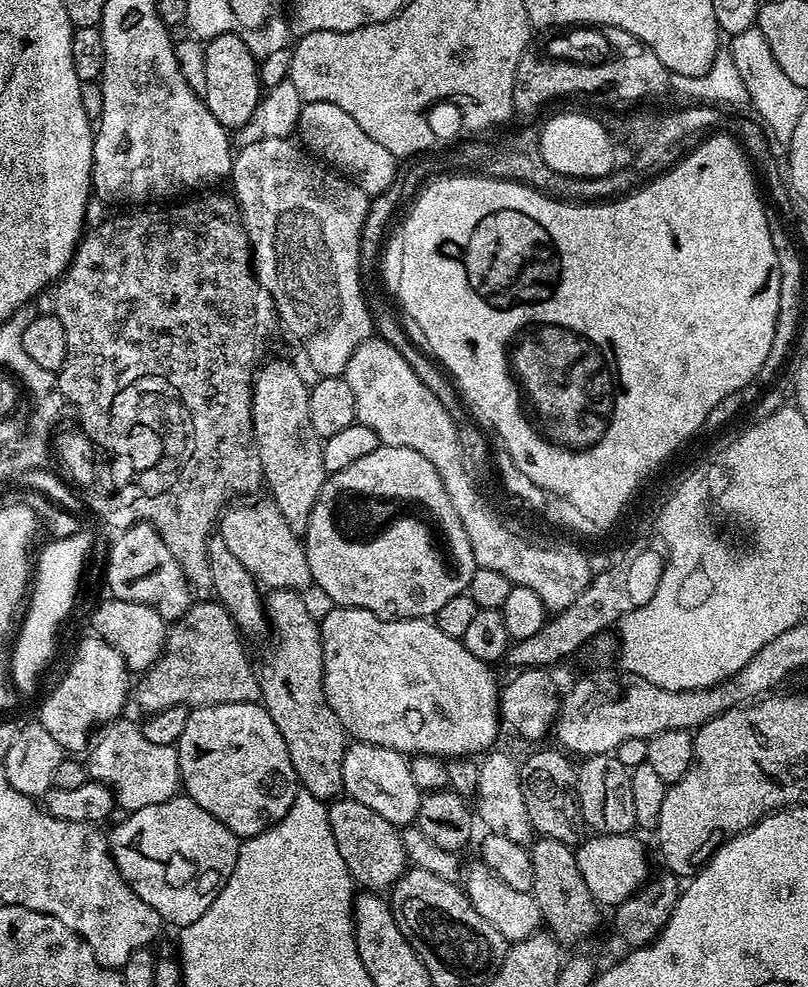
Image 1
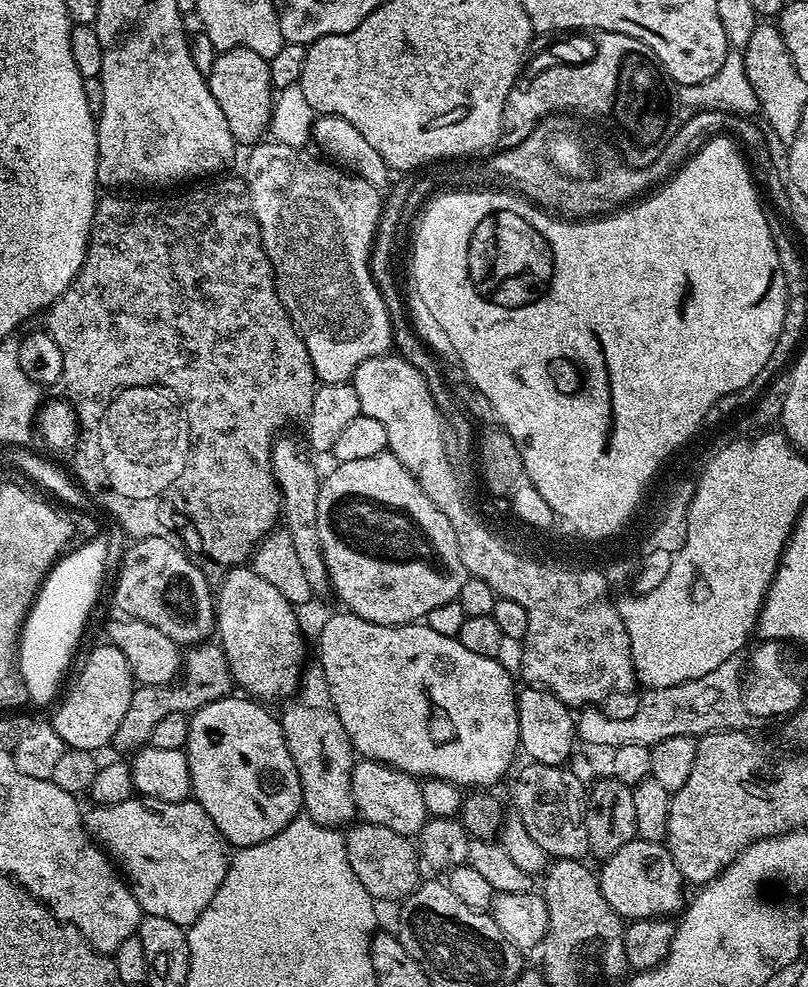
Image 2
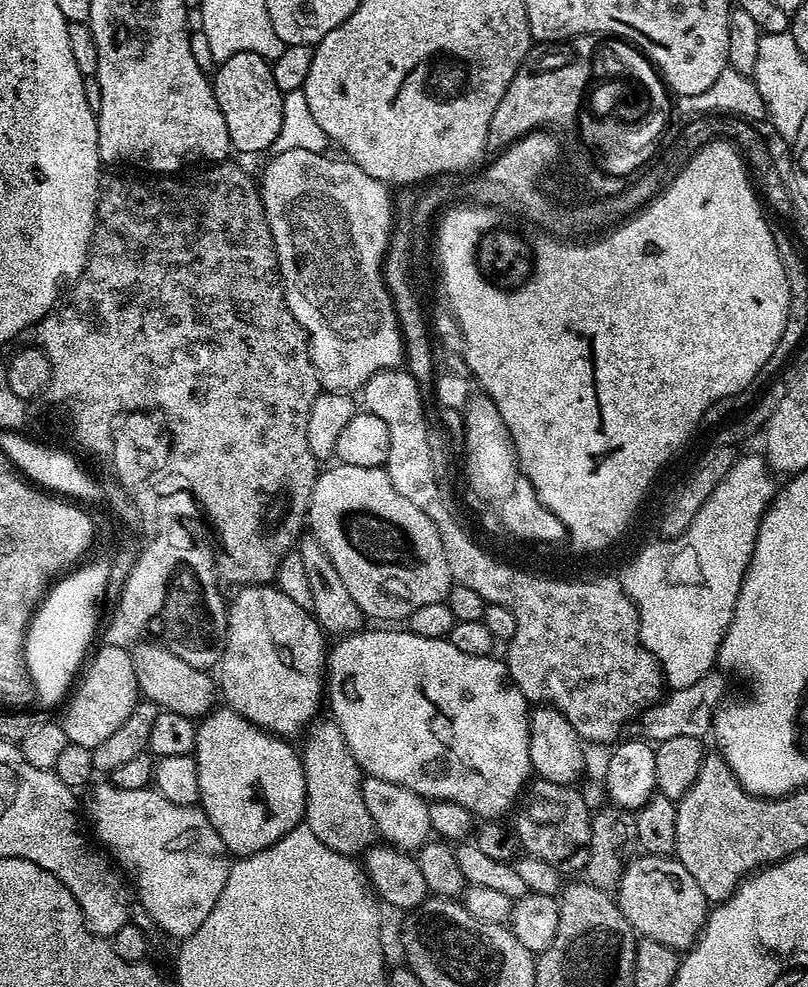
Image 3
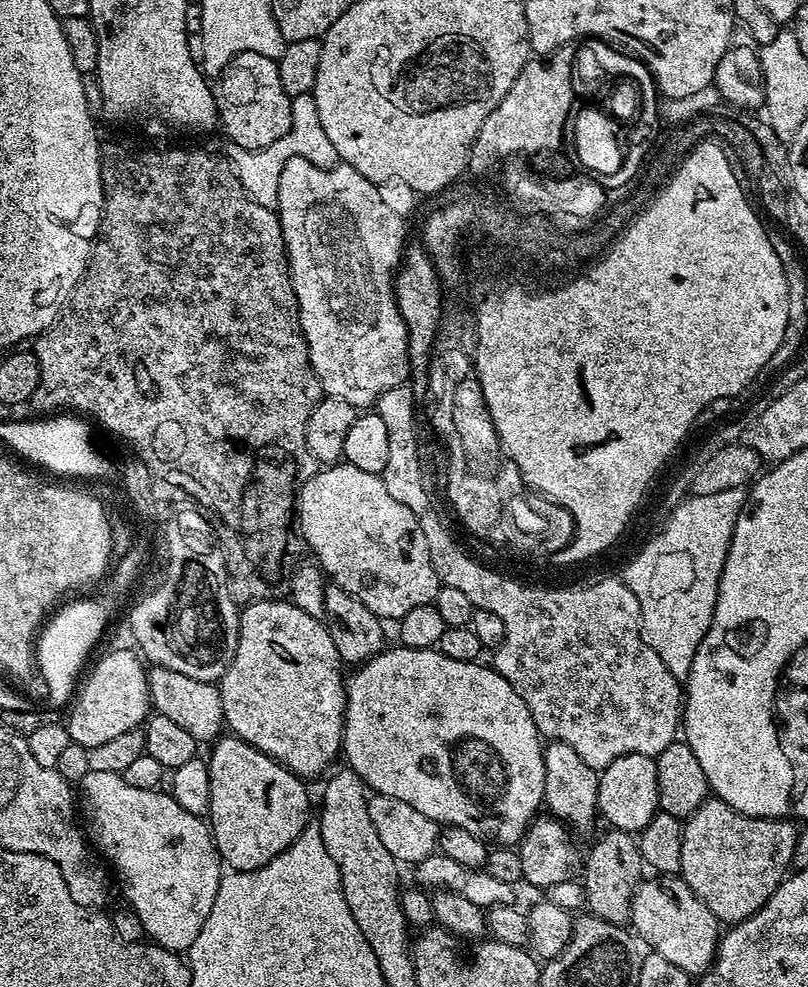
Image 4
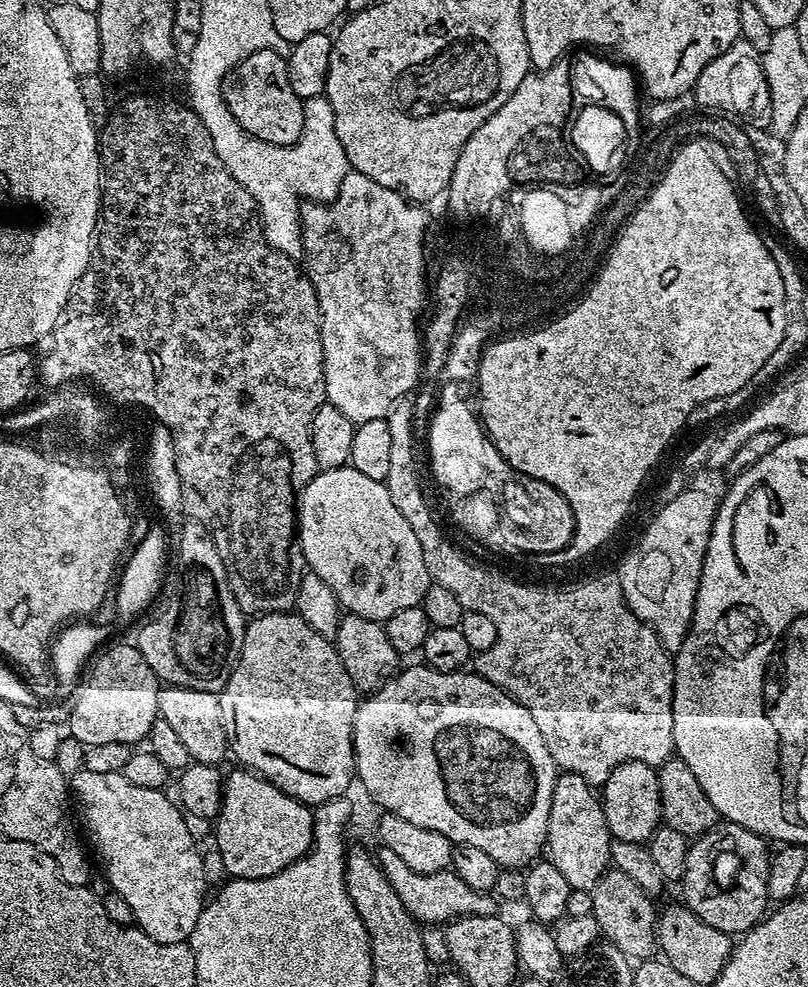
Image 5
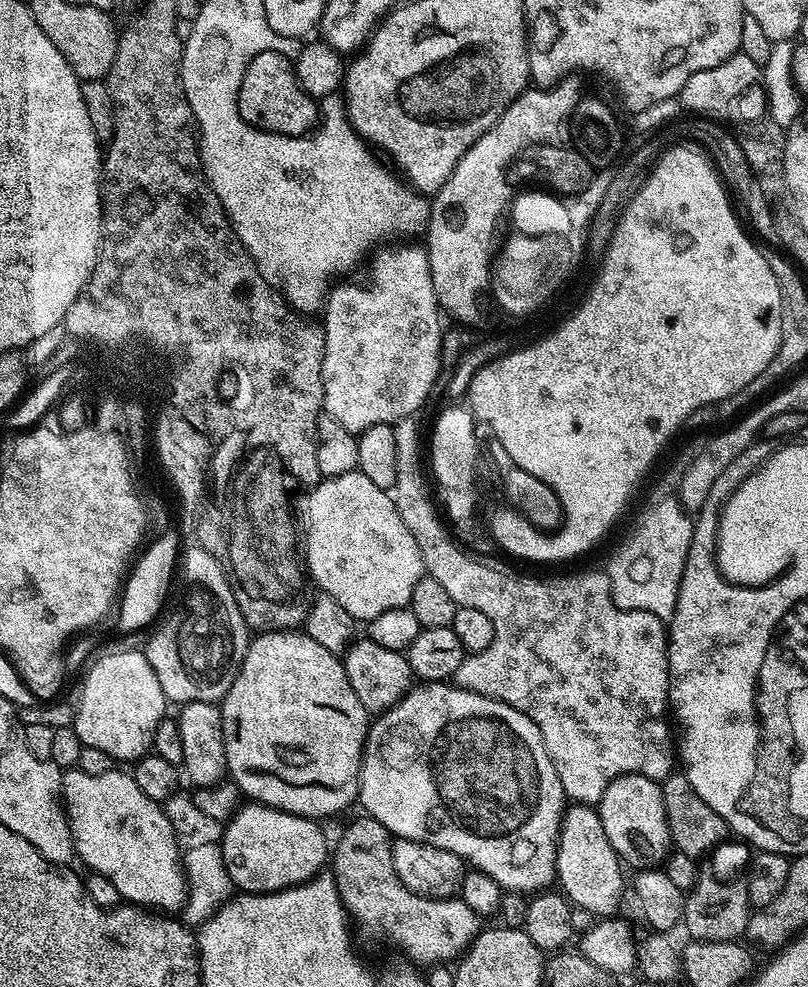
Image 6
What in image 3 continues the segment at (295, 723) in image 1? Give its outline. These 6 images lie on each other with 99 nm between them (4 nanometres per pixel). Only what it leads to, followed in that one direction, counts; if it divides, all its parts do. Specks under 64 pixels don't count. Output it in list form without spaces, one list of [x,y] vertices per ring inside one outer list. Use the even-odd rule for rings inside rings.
[[[324,719],[307,729],[308,741],[302,747],[306,782],[303,823],[314,830],[314,838],[318,838],[322,846],[330,846],[330,850],[338,854],[356,858],[377,843],[376,827],[370,818],[370,810],[366,810],[366,798],[362,798],[364,776],[360,763],[354,754],[350,754],[350,746],[346,746],[335,720]]]

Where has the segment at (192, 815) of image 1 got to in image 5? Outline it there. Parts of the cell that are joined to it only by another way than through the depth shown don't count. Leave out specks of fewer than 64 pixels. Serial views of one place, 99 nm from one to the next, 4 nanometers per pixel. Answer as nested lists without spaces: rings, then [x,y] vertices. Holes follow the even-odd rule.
[[[83,768],[83,770],[82,770],[82,771],[80,771],[80,772],[79,772],[79,773],[78,773],[78,774],[74,774],[74,775],[73,775],[73,776],[72,776],[72,777],[71,777],[71,778],[70,778],[70,792],[71,792],[71,795],[72,795],[72,796],[73,796],[73,797],[74,797],[74,804],[75,804],[75,807],[76,807],[76,804],[77,804],[77,806],[78,806],[78,807],[80,807],[80,824],[81,824],[81,825],[80,825],[80,824],[79,824],[79,827],[80,827],[80,828],[81,828],[81,829],[82,829],[82,832],[83,832],[83,828],[82,828],[82,827],[84,827],[84,832],[85,832],[85,833],[84,833],[84,832],[83,832],[83,835],[84,835],[84,836],[85,836],[85,837],[86,837],[86,840],[87,840],[87,836],[86,836],[86,835],[88,835],[88,840],[89,840],[89,841],[88,841],[88,840],[87,840],[87,843],[88,843],[88,844],[89,844],[89,845],[90,845],[90,848],[91,848],[91,844],[90,844],[90,843],[92,843],[92,848],[93,848],[93,849],[92,849],[92,848],[91,848],[91,851],[92,851],[92,852],[93,852],[93,853],[94,853],[94,856],[95,856],[95,852],[94,852],[94,851],[96,851],[96,856],[97,856],[97,858],[98,858],[98,859],[100,859],[100,864],[101,864],[101,866],[102,866],[102,867],[104,867],[104,876],[105,876],[105,878],[106,878],[106,879],[108,879],[108,884],[109,884],[109,885],[108,885],[108,886],[107,886],[107,887],[108,887],[108,888],[109,888],[109,889],[111,889],[111,891],[113,891],[113,892],[116,892],[116,893],[117,893],[117,894],[118,894],[118,895],[120,895],[120,896],[121,896],[121,897],[122,897],[122,898],[126,898],[126,902],[127,902],[127,904],[129,904],[129,906],[130,906],[130,910],[134,910],[134,924],[135,924],[135,927],[138,927],[138,928],[140,928],[140,929],[142,929],[142,930],[143,930],[143,932],[144,932],[144,933],[145,933],[145,934],[147,934],[147,936],[149,936],[149,937],[150,937],[150,938],[154,938],[154,942],[158,942],[158,943],[159,943],[159,944],[183,944],[183,943],[185,943],[185,942],[188,942],[188,941],[191,941],[191,939],[192,939],[192,931],[193,931],[193,930],[194,930],[194,926],[198,926],[198,918],[199,918],[199,917],[200,917],[200,915],[201,915],[201,914],[202,914],[202,910],[203,910],[203,909],[204,909],[204,907],[205,907],[205,906],[206,906],[206,895],[205,895],[205,896],[204,896],[204,891],[206,891],[206,890],[208,890],[208,891],[209,891],[209,888],[210,888],[210,885],[209,885],[209,882],[208,882],[208,880],[207,880],[207,878],[205,878],[205,876],[204,876],[204,858],[203,858],[203,855],[201,855],[201,853],[200,853],[200,852],[199,852],[199,851],[198,851],[198,852],[197,852],[197,853],[196,853],[196,840],[195,840],[195,838],[194,838],[194,837],[192,837],[192,832],[191,832],[191,830],[190,830],[190,829],[188,829],[188,824],[189,824],[189,821],[188,821],[188,820],[187,820],[187,819],[186,819],[186,816],[185,816],[185,813],[184,813],[184,812],[183,812],[183,811],[182,811],[182,809],[181,809],[181,807],[180,807],[180,805],[179,805],[179,803],[177,803],[177,801],[176,801],[176,800],[175,800],[175,799],[173,799],[173,797],[172,797],[172,800],[171,800],[171,798],[170,798],[170,797],[168,797],[168,796],[167,796],[167,794],[166,794],[166,793],[167,793],[167,791],[164,791],[164,790],[146,790],[146,789],[144,789],[144,788],[143,788],[143,787],[142,787],[142,786],[134,786],[134,785],[133,785],[133,784],[131,784],[131,783],[130,783],[130,782],[126,782],[126,778],[125,778],[125,777],[124,777],[124,774],[123,774],[123,772],[115,772],[115,773],[114,773],[114,774],[97,774],[97,773],[95,773],[95,772],[91,772],[91,771],[90,771],[90,770],[86,770],[86,769],[85,769],[85,768]]]

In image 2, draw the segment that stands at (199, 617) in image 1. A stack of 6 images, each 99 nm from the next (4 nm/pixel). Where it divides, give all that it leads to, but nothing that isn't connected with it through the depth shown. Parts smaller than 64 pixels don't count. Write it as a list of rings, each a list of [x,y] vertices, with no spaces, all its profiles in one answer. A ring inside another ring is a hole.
[[[205,642],[189,647],[182,656],[182,675],[171,684],[142,684],[133,687],[130,706],[118,725],[111,747],[127,754],[135,753],[148,744],[150,734],[154,734],[154,726],[158,726],[166,714],[191,714],[229,695],[233,688],[232,675],[219,643]]]

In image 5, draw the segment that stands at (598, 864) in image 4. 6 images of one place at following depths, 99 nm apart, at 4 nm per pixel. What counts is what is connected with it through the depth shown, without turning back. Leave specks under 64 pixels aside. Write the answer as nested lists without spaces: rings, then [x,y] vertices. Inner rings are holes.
[[[609,870],[591,889],[593,908],[591,915],[598,922],[601,937],[616,947],[629,961],[651,960],[658,952],[658,908],[652,905],[644,888],[632,876]]]

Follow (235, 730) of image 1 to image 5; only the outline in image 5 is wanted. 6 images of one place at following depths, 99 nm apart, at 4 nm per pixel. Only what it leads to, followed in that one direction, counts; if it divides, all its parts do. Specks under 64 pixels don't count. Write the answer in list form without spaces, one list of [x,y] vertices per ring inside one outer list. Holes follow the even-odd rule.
[[[236,771],[240,772],[227,773],[224,781],[224,801],[214,821],[214,848],[220,853],[229,877],[237,880],[270,878],[298,862],[312,847],[313,809],[278,790],[255,772]]]

